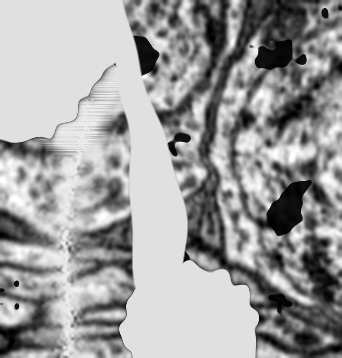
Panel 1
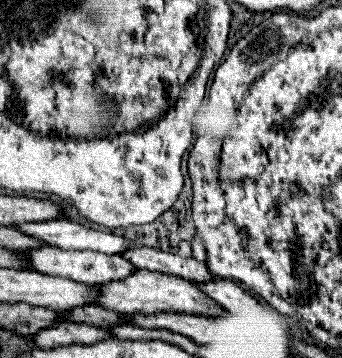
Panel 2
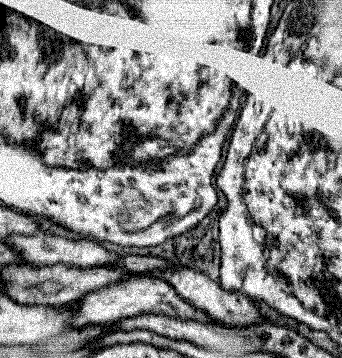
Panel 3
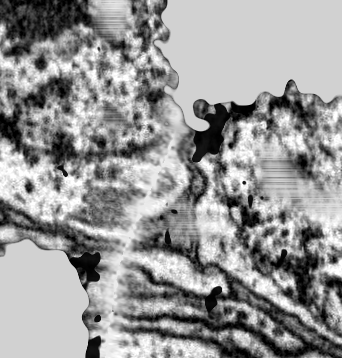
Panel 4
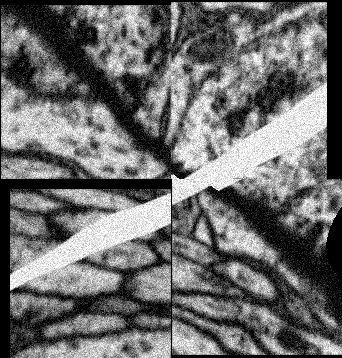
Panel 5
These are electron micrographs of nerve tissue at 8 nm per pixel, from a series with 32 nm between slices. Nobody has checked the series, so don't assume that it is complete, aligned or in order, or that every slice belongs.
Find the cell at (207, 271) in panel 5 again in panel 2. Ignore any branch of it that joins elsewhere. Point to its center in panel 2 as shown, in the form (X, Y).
(144, 292)

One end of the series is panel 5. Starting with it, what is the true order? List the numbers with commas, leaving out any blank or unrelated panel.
5, 2, 1, 3, 4

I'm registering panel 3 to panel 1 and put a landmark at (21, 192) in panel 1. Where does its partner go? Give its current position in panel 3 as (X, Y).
(70, 197)

